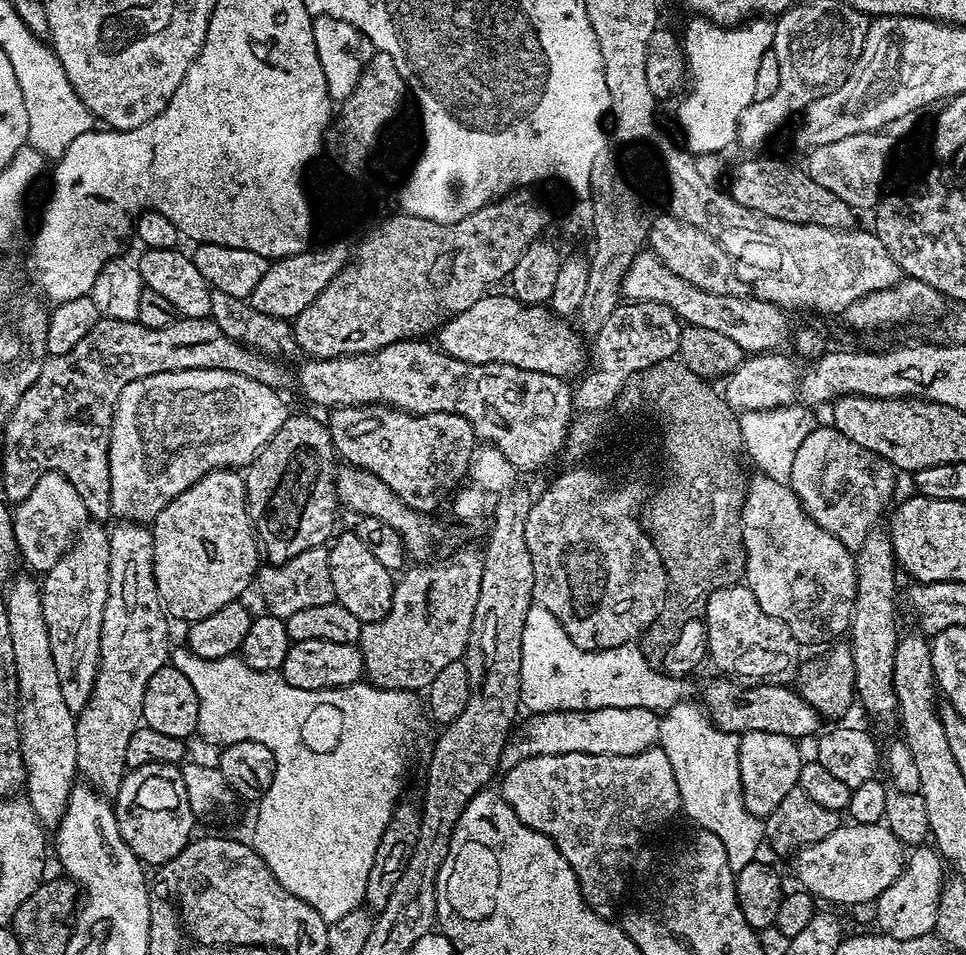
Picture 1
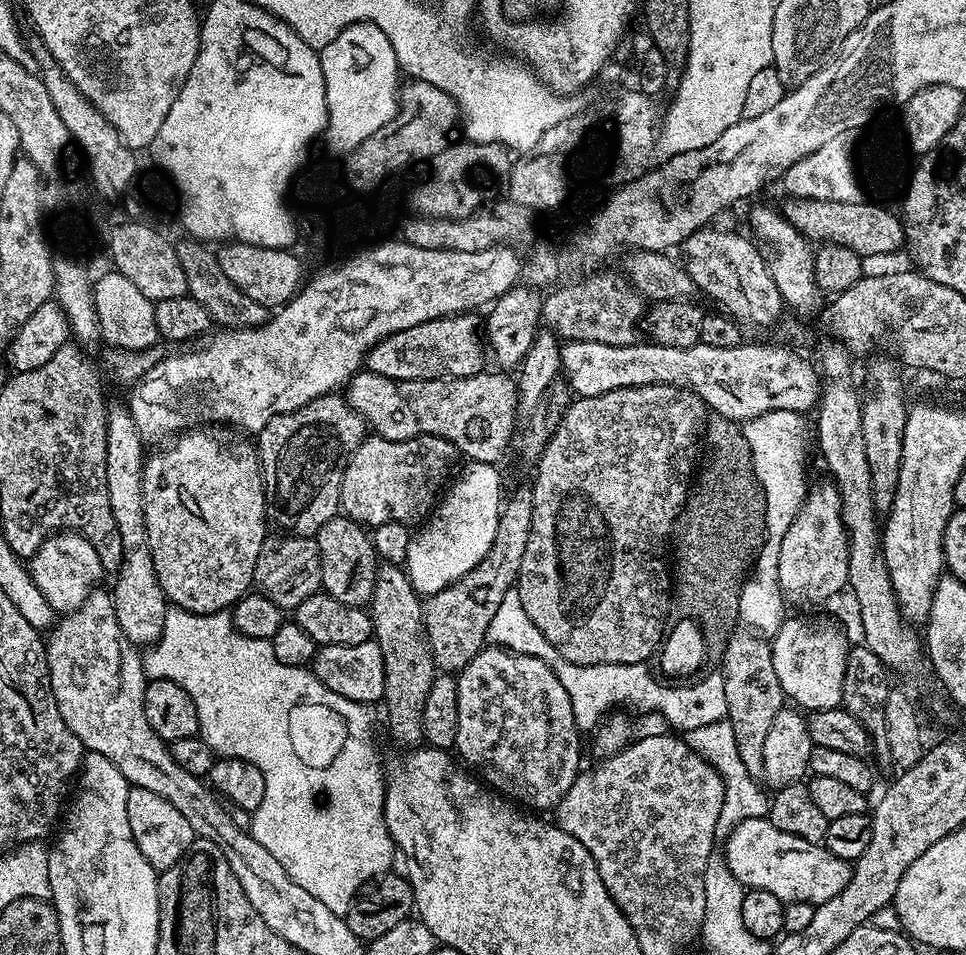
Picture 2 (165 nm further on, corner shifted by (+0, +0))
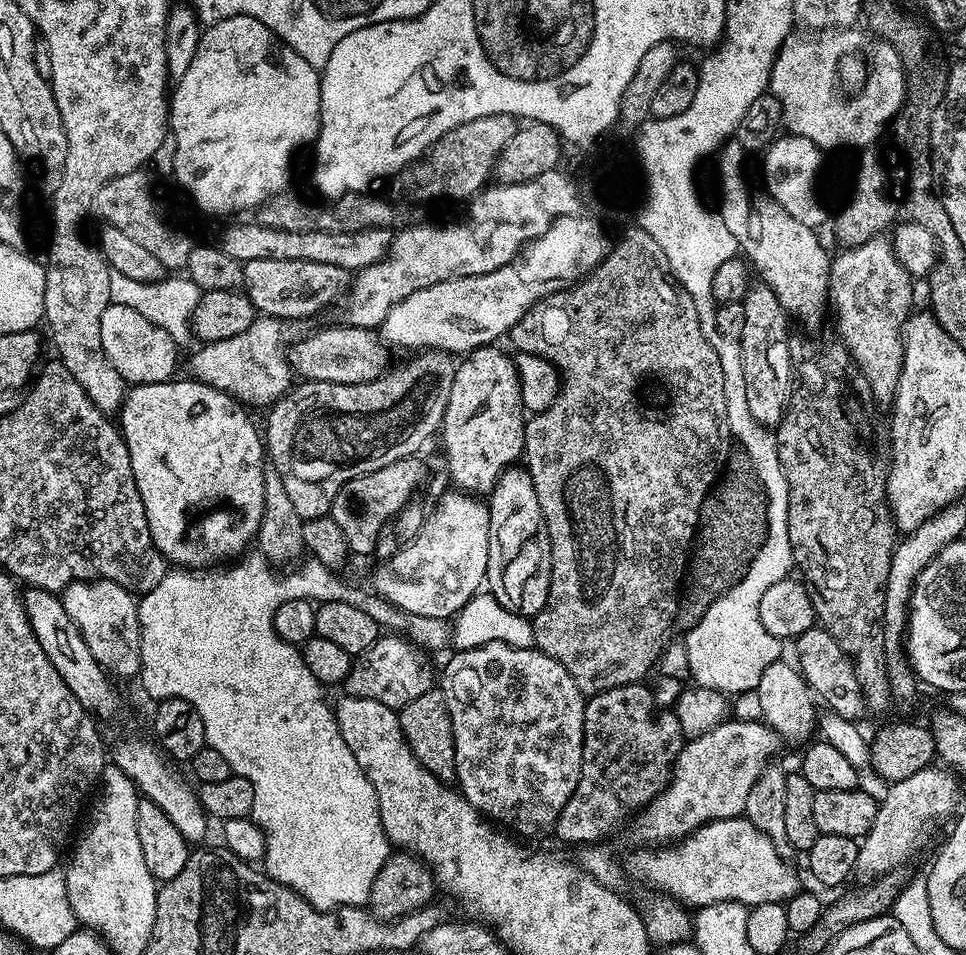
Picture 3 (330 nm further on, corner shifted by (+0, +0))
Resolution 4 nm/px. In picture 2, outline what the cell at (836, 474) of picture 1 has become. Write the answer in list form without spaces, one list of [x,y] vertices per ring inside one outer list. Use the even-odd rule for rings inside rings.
[[[820,484],[804,497],[804,505],[798,510],[794,522],[790,524],[790,530],[786,530],[780,543],[778,582],[785,597],[796,604],[816,604],[819,600],[828,600],[848,588],[848,532],[844,529],[844,519],[840,517],[840,492],[835,484]]]

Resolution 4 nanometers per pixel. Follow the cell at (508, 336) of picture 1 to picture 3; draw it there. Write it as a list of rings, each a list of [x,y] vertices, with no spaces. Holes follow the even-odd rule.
[[[320,328],[288,348],[288,362],[305,381],[321,380],[335,384],[365,384],[383,376],[390,367],[389,345],[371,328]]]

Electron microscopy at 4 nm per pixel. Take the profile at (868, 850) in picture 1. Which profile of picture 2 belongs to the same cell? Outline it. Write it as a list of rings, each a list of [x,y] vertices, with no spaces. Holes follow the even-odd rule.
[[[750,818],[742,822],[726,838],[728,844],[722,859],[745,889],[770,890],[774,898],[785,904],[810,902],[821,904],[834,898],[850,882],[853,865],[847,860],[830,854],[823,843],[811,844],[806,838],[778,830],[767,818]]]

